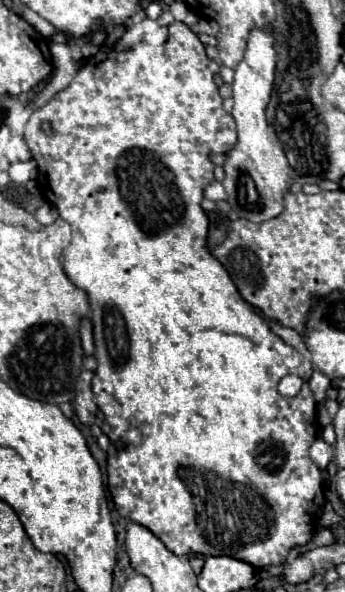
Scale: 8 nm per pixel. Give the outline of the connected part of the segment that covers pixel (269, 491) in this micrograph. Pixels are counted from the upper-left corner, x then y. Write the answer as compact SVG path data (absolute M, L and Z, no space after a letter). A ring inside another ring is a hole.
M174 22L170 26L170 38L164 44L151 44L150 49L147 44L144 56L141 55L142 44L136 44L128 50L116 53L115 58L106 58L96 66L86 64L66 90L58 92L54 100L50 100L44 108L34 112L38 124L26 126L24 140L32 150L40 174L46 176L50 190L54 192L54 206L60 218L72 226L72 244L64 252L64 270L68 278L90 298L90 318L94 324L96 342L94 358L98 360L98 370L92 378L92 392L106 422L112 426L110 440L116 442L108 448L107 488L118 512L126 520L142 524L150 532L154 532L176 556L230 556L248 562L258 570L268 566L280 566L284 564L292 548L306 546L310 542L316 496L322 492L322 472L308 456L308 448L316 440L316 402L308 386L312 364L292 362L292 352L288 344L282 342L270 330L270 324L240 298L224 266L206 248L209 219L206 218L206 212L202 210L200 202L204 186L208 186L214 180L214 164L208 158L210 150L206 144L234 144L236 126L232 122L232 116L222 108L222 98L218 98L218 86L214 84L212 76L212 72L218 72L218 64L208 60L204 46L196 38L196 34L190 32L186 24ZM42 124L50 124L54 132L42 132ZM292 372L304 380L304 386L296 398L284 398L278 394L276 386L282 376Z

